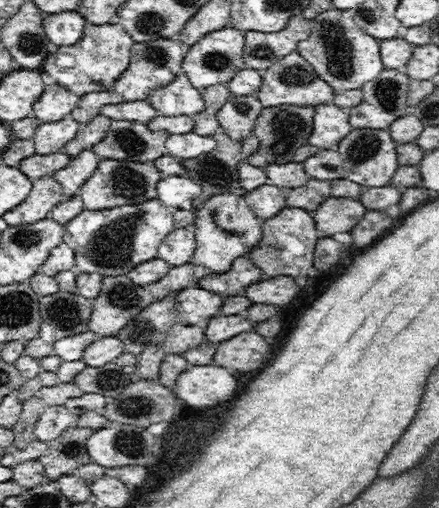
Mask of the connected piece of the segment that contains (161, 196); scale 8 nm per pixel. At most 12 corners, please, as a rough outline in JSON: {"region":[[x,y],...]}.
{"region":[[189,176],[157,182],[157,198],[172,213],[193,210],[201,186]]}

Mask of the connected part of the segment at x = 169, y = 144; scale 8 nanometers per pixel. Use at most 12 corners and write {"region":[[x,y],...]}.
{"region":[[169,134],[170,156],[186,160],[216,148],[212,136]]}

